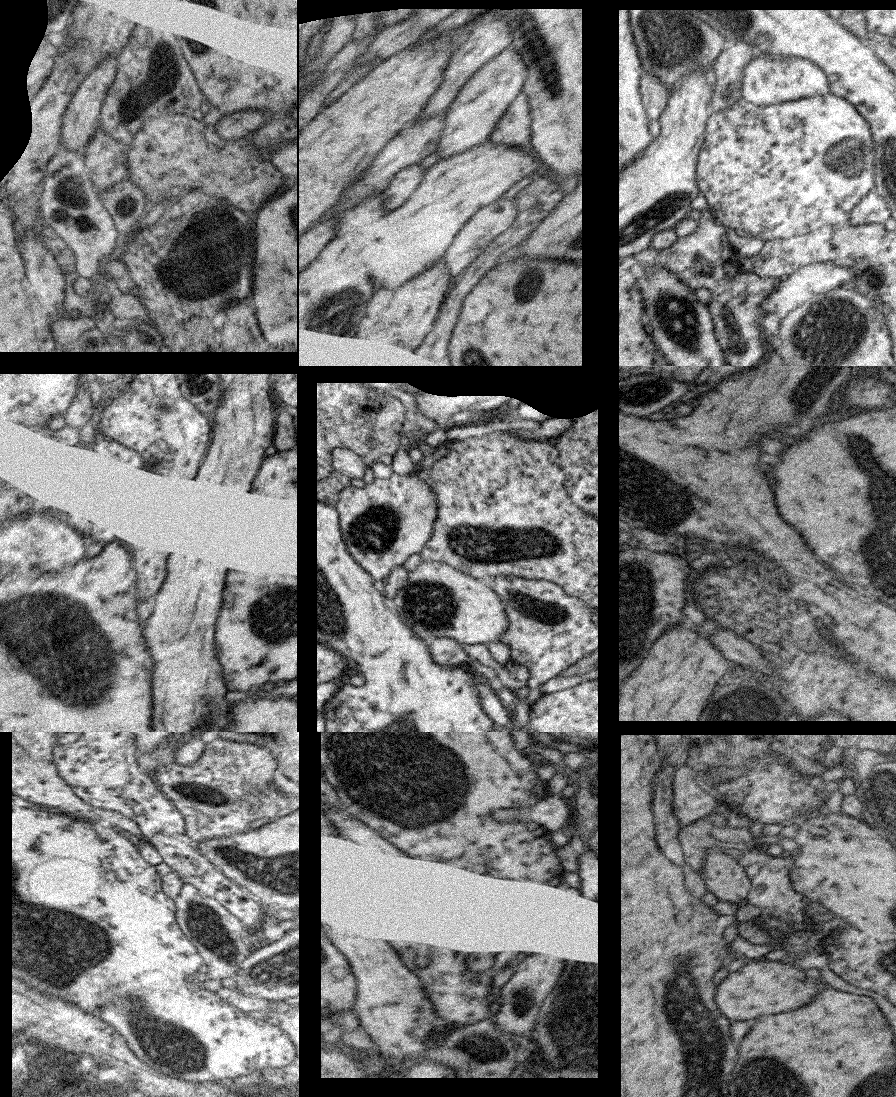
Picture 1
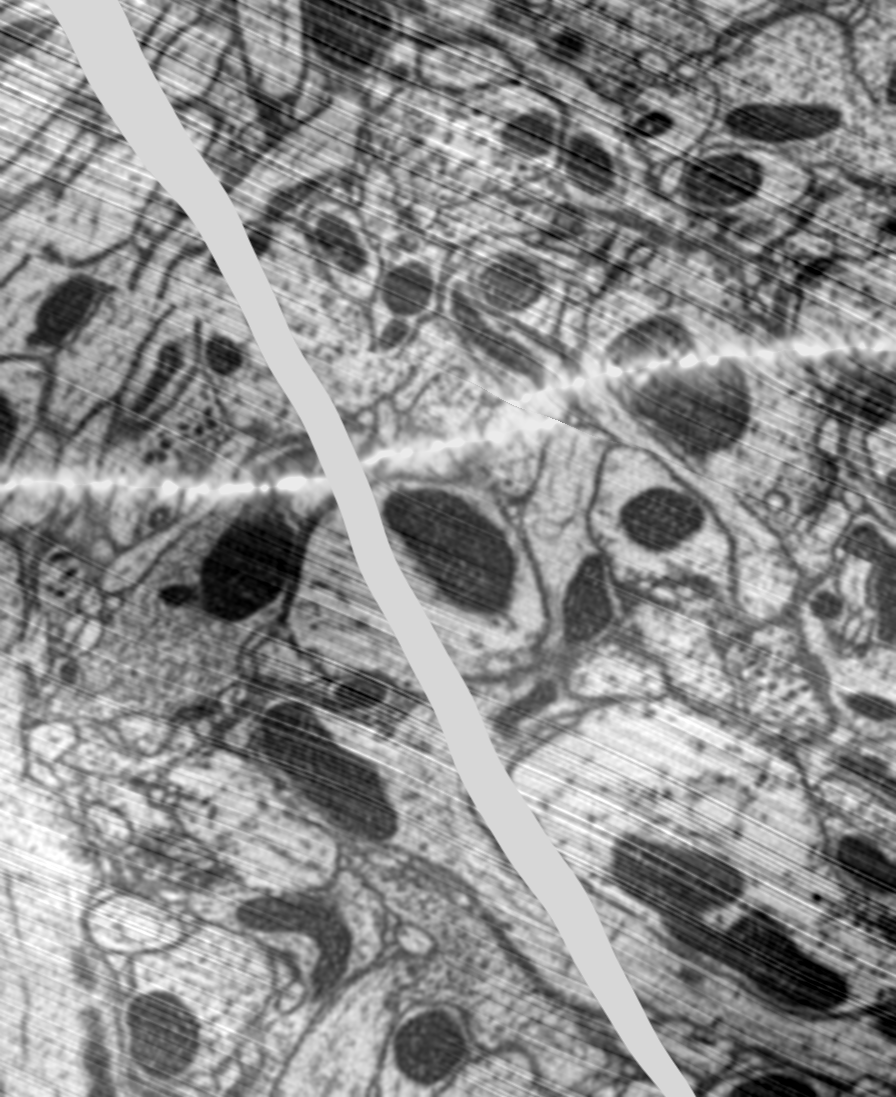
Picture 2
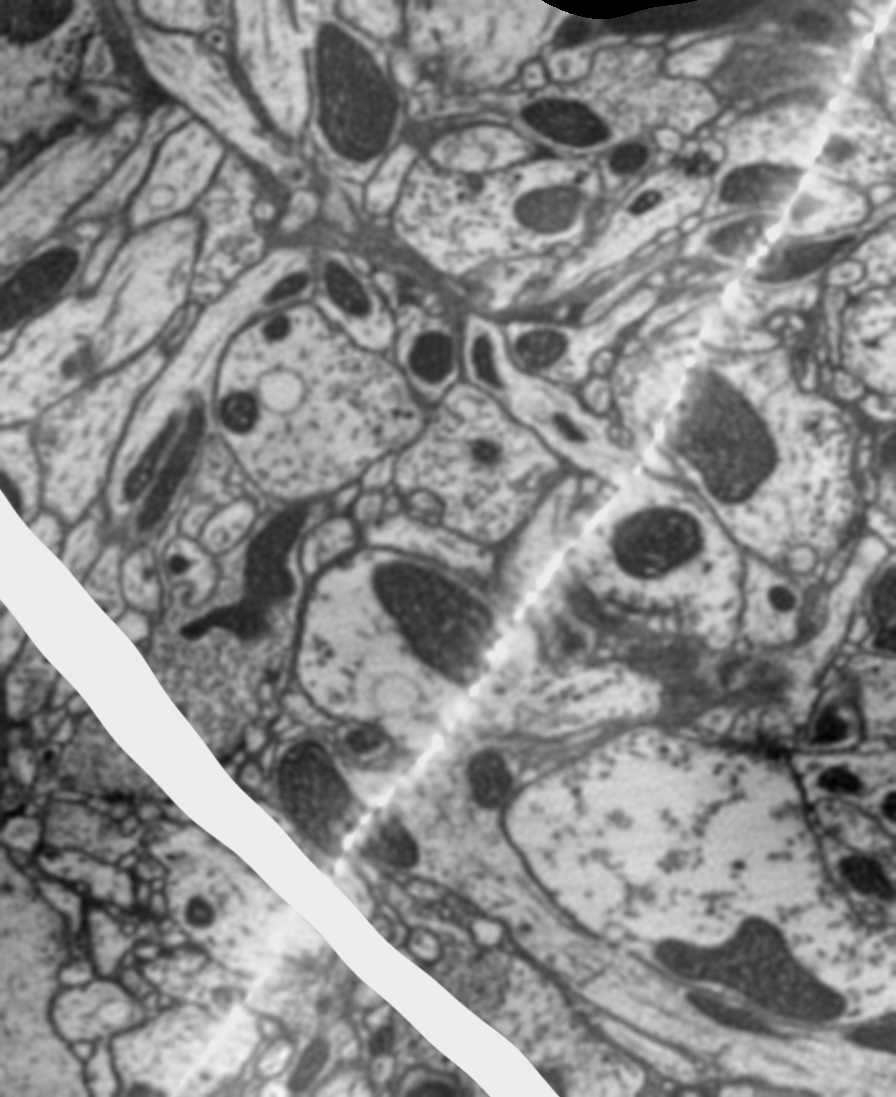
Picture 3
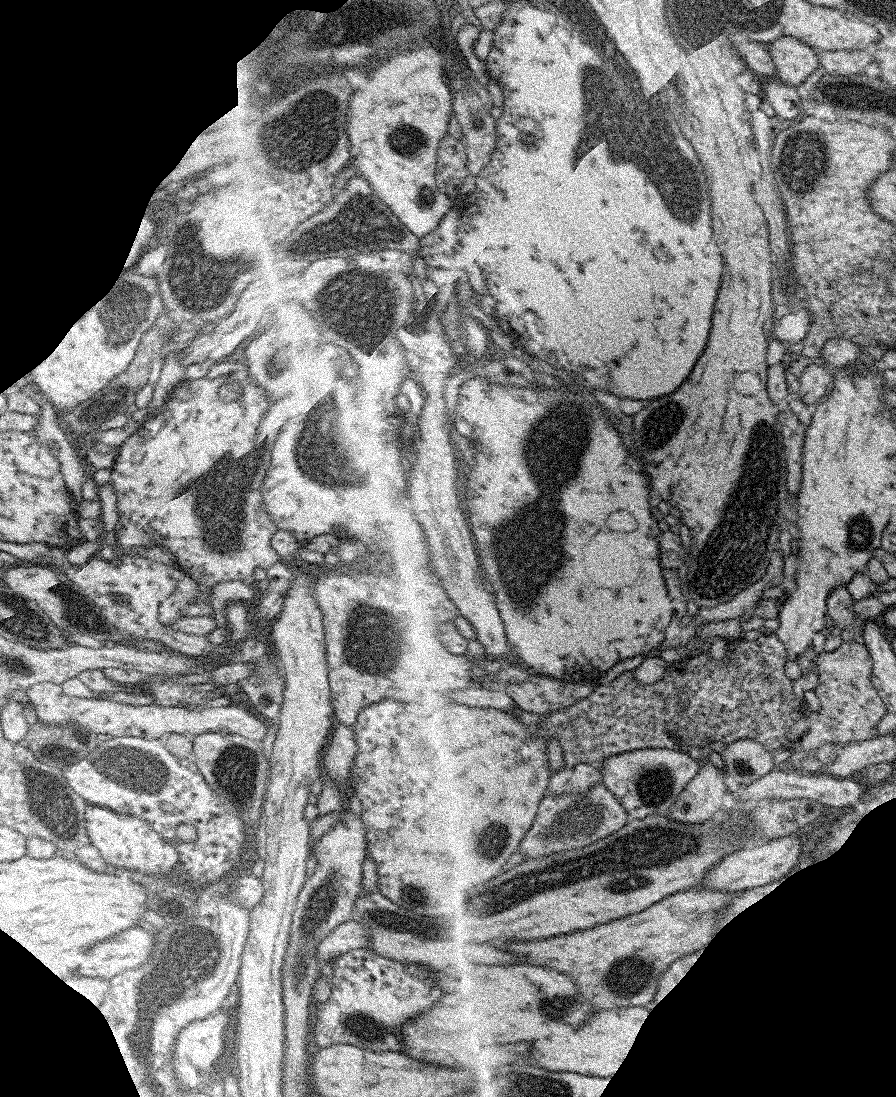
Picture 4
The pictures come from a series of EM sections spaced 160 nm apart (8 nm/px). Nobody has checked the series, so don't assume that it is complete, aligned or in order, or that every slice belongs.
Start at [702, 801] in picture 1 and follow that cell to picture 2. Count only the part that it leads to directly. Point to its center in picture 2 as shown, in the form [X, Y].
[49, 740]

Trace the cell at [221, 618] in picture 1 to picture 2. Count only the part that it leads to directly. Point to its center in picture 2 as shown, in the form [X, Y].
[651, 526]

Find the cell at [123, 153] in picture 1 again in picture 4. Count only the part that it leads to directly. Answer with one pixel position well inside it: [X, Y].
[699, 800]

